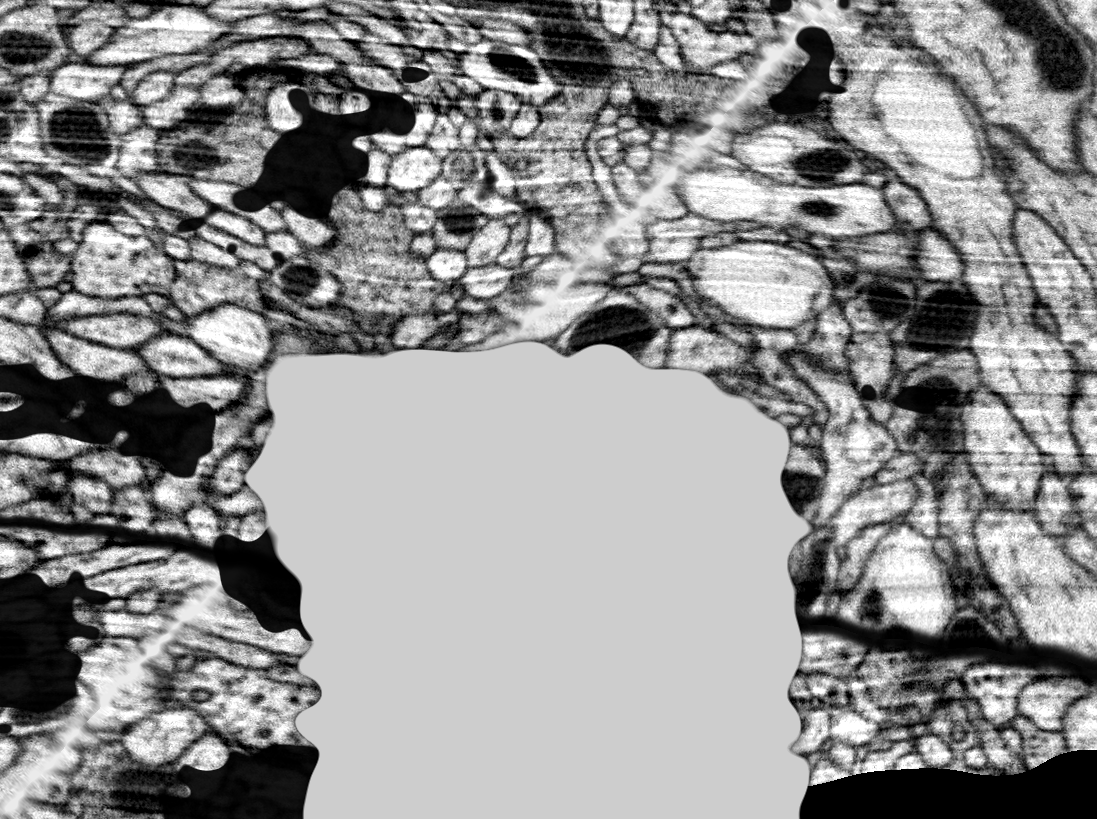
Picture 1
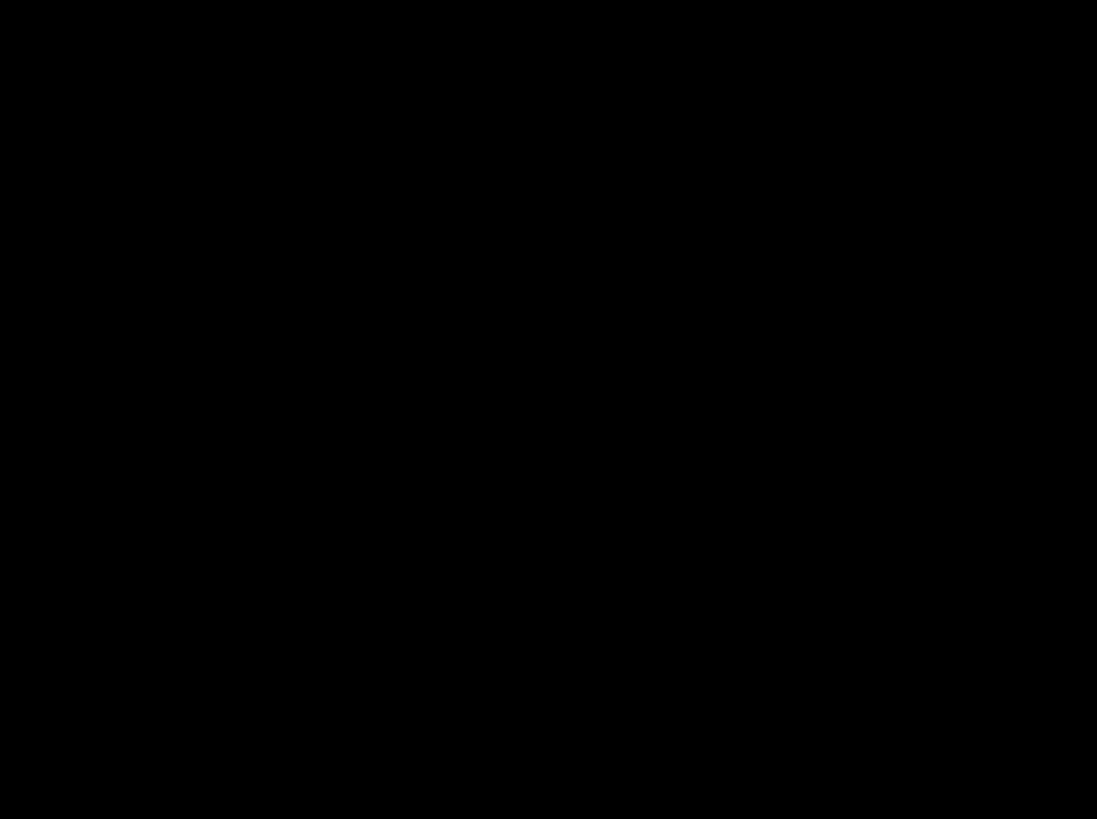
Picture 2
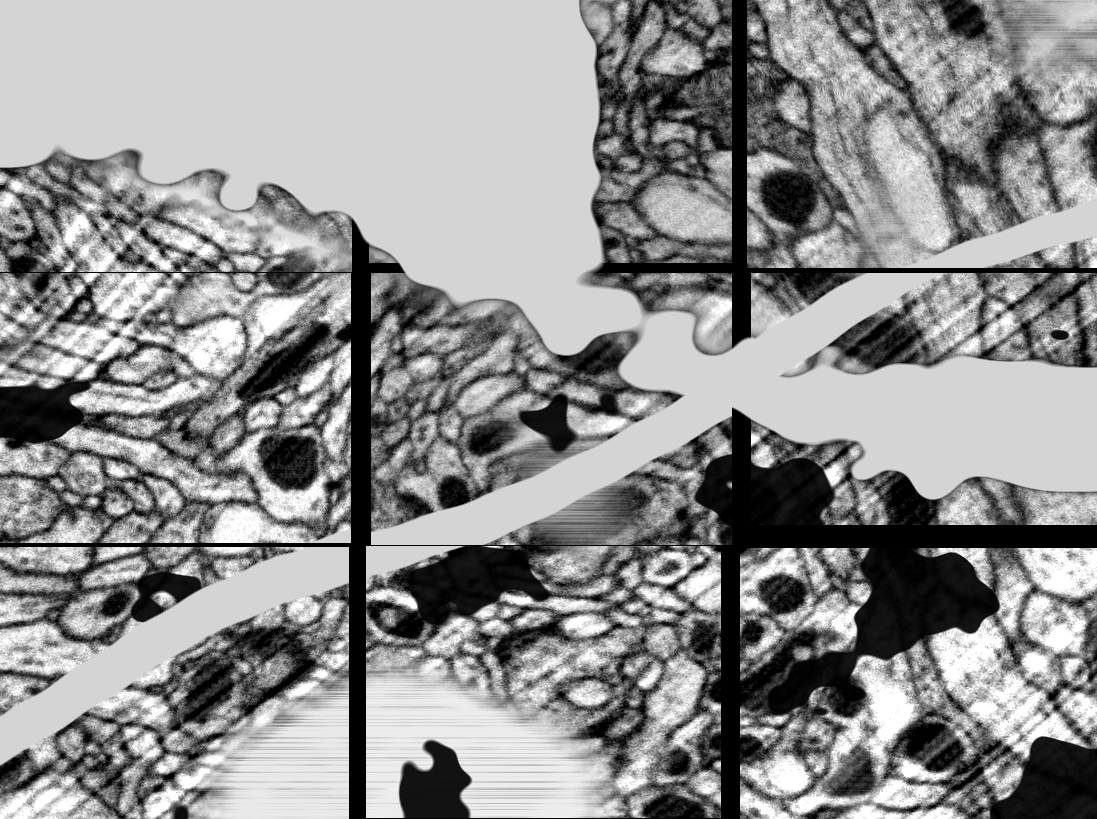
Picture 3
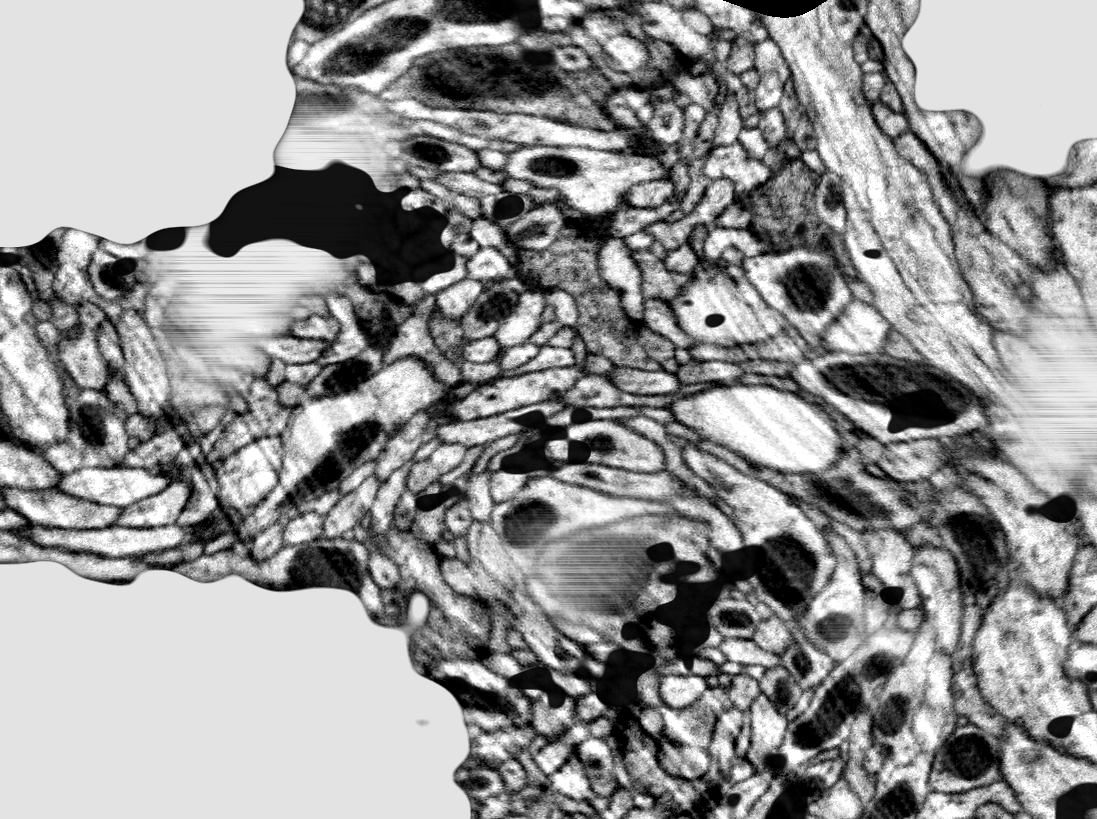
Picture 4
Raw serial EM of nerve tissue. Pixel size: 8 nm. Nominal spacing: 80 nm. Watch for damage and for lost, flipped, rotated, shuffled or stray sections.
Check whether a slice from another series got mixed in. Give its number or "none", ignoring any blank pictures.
none

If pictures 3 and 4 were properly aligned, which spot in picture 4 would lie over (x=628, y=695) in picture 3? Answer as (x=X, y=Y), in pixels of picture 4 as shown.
(x=728, y=758)

